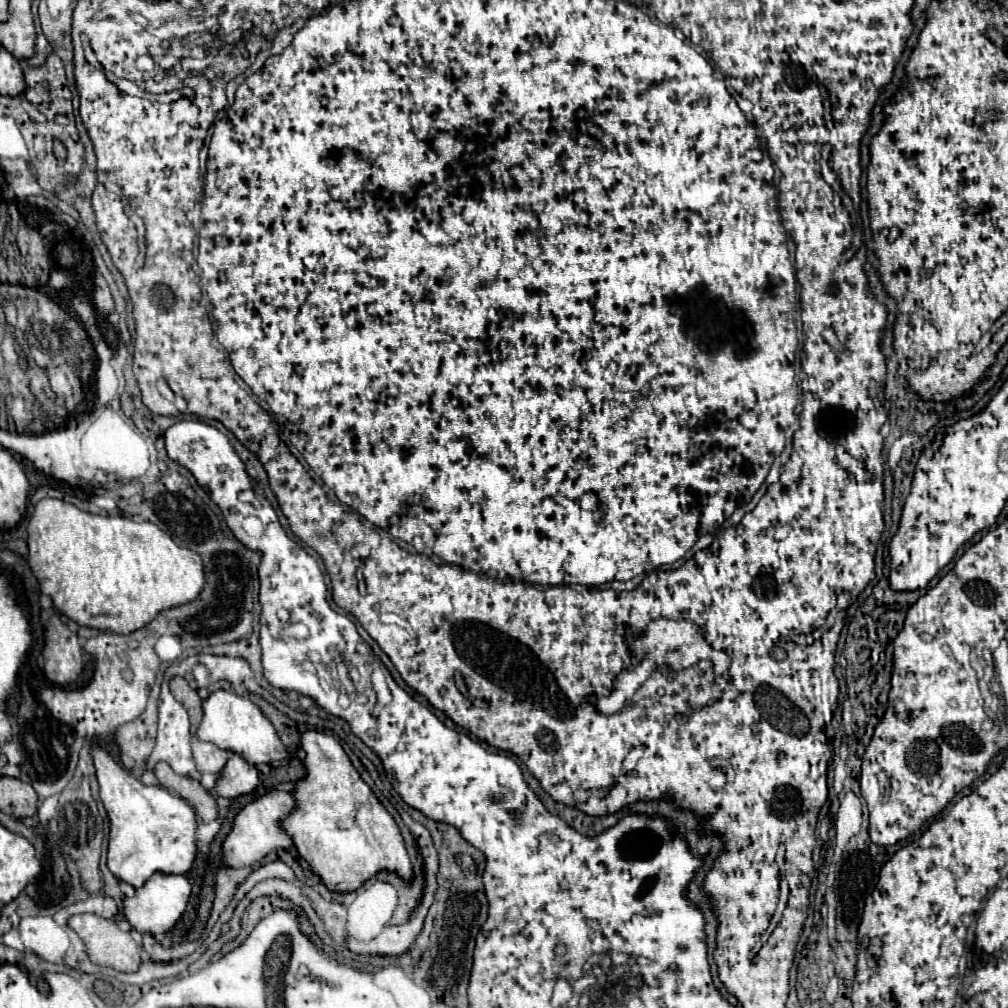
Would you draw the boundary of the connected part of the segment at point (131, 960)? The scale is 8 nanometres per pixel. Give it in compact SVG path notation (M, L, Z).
M77 914L67 920L69 928L73 928L79 938L85 944L85 952L93 964L115 968L119 972L135 972L141 964L141 948L135 944L135 940L129 936L129 932L123 932L113 920L105 920L97 914Z

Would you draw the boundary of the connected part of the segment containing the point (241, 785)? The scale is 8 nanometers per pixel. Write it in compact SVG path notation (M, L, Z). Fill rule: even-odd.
M231 754L219 778L215 780L215 796L221 798L237 798L241 794L249 794L259 786L259 772L255 766L249 766L239 754Z

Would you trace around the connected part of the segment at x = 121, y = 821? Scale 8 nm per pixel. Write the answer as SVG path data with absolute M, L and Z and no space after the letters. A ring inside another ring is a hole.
M99 744L91 746L91 758L99 780L99 796L109 816L107 868L115 878L139 888L153 872L185 874L197 854L193 836L199 824L195 810L161 786L145 786Z

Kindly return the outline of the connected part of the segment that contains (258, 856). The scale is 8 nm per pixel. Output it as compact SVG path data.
M271 790L259 800L247 804L233 820L233 828L227 834L223 842L223 858L225 864L231 868L241 868L241 866L253 866L255 862L263 860L269 852L279 850L279 848L291 848L293 840L283 832L281 820L287 818L295 808L295 800L291 792L279 792Z

